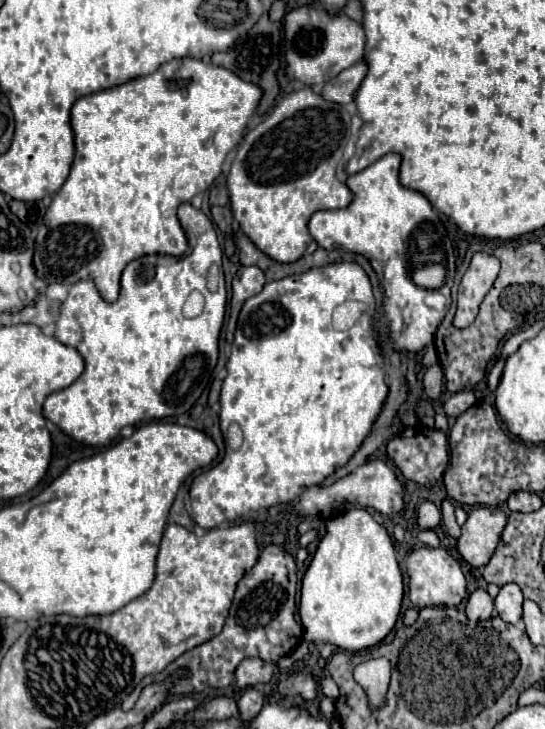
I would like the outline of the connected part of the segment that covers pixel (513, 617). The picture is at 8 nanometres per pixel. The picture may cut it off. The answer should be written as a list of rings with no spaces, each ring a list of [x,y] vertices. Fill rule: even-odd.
[[[515,583],[503,585],[499,595],[495,597],[495,609],[499,611],[501,619],[505,619],[511,625],[517,625],[523,617],[523,593],[519,585]]]

